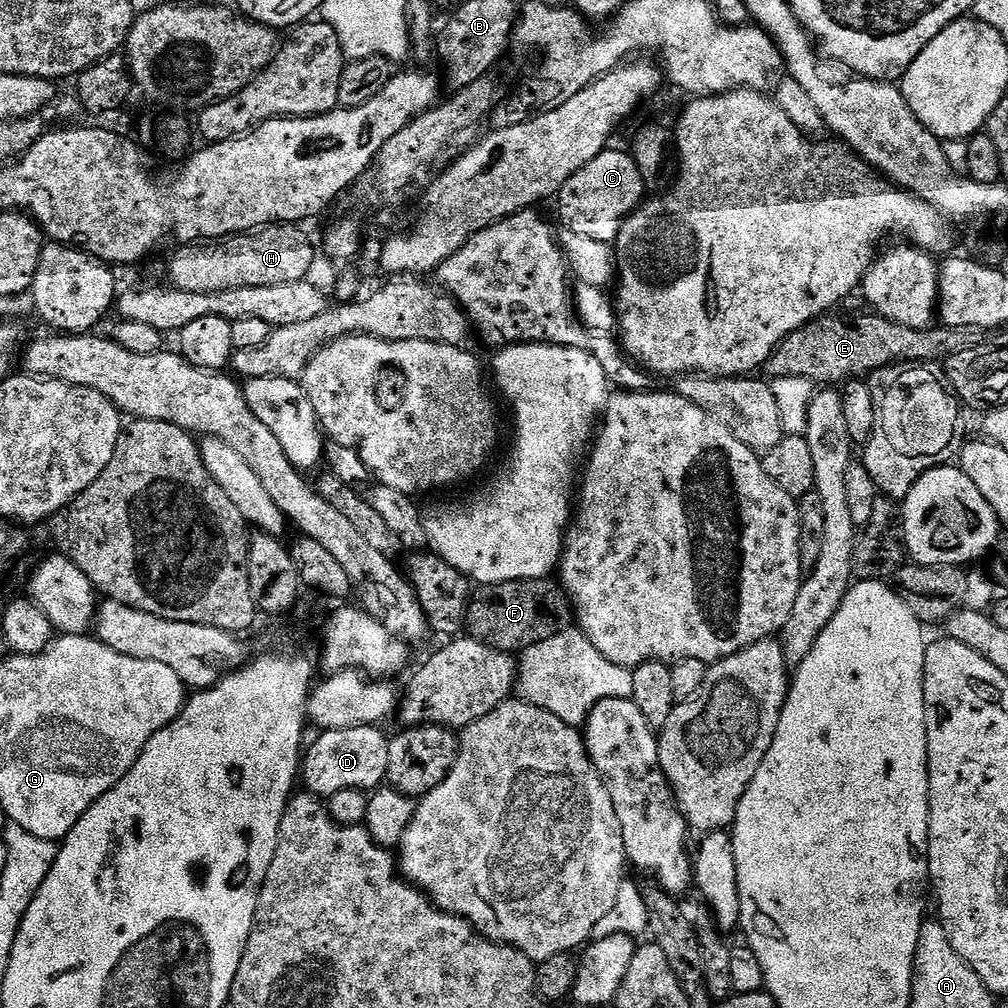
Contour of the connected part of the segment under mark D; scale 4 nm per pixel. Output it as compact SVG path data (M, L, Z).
M367 724L366 726L354 726L353 728L343 728L342 730L324 730L319 733L320 737L313 742L312 745L307 745L306 751L302 756L302 784L305 784L307 791L311 793L313 797L316 798L327 798L338 794L338 790L354 790L355 788L361 790L375 790L387 781L388 778L388 741L389 737L387 735L383 736L380 733L381 729L379 727Z

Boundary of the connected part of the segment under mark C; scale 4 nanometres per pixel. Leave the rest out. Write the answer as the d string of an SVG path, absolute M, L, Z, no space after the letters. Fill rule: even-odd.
M605 150L598 154L598 158L594 158L594 162L586 162L586 166L582 166L578 174L571 176L558 193L563 227L603 244L615 241L618 230L624 225L624 219L640 207L646 196L646 179L639 172L631 155L627 151L612 151Z

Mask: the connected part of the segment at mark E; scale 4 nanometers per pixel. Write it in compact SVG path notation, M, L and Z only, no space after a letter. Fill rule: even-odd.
M832 314L811 320L804 328L791 332L772 351L766 372L772 376L810 380L820 386L836 386L853 378L867 378L872 372L897 362L943 361L964 348L974 348L978 344L978 340L972 337L975 335L965 334L954 328L911 328L895 324L884 316L867 315L858 317L853 324L843 324L842 321L835 320L835 315Z

